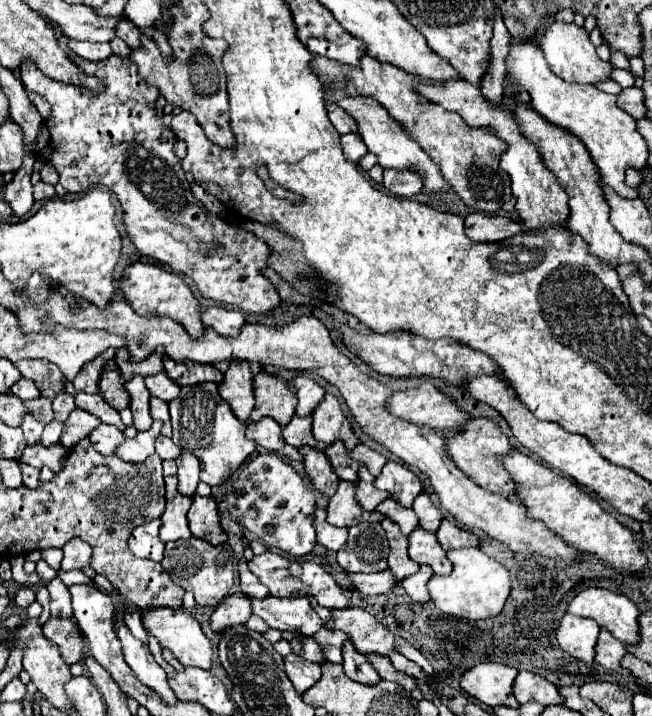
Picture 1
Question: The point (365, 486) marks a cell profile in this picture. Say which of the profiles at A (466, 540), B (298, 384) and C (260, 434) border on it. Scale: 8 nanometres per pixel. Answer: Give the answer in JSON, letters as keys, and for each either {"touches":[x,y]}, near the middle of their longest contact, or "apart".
{"A":"apart","B":"apart","C":"apart"}

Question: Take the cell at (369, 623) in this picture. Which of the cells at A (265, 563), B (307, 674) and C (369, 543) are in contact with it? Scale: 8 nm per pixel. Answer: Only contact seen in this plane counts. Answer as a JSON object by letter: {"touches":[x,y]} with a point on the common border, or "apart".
{"A":{"touches":[334,607]},"B":"apart","C":"apart"}

